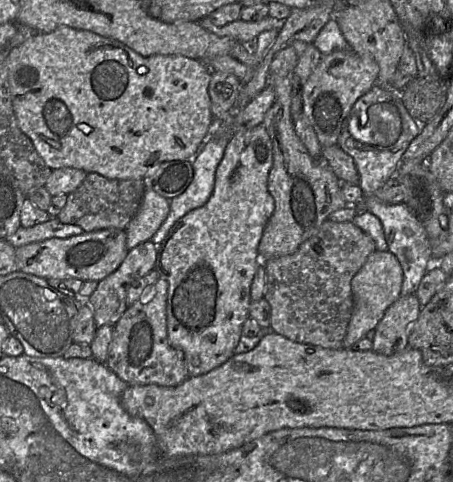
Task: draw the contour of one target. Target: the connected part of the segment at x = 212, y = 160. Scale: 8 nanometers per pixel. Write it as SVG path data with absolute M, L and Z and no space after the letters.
M211 136L192 159L193 179L187 189L171 199L170 212L150 242L159 245L173 225L191 210L202 207L209 200L215 184L215 173L225 147L232 136Z

